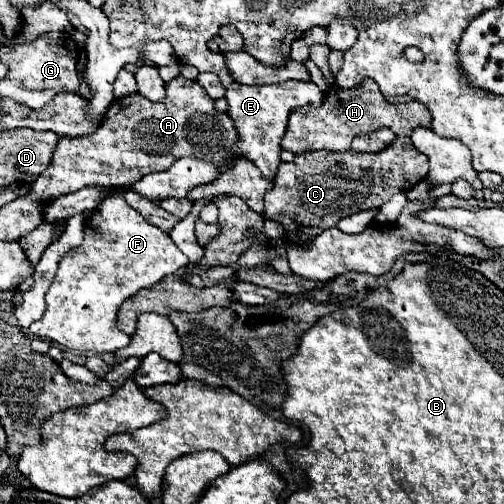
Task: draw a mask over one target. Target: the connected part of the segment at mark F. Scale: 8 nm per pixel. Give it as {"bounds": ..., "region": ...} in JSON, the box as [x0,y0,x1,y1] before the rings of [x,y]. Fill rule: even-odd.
{"bounds":[30,196,188,354],"region":[[[108,196],[102,206],[98,206],[84,222],[84,240],[80,246],[66,252],[58,262],[58,272],[54,282],[46,294],[46,314],[42,320],[30,326],[30,332],[42,340],[56,342],[70,350],[102,354],[102,352],[116,352],[130,344],[130,336],[118,330],[116,314],[124,300],[136,294],[142,288],[150,288],[152,284],[160,282],[164,276],[176,272],[178,268],[188,266],[188,258],[178,250],[178,246],[164,234],[160,228],[148,224],[122,196]]]}

